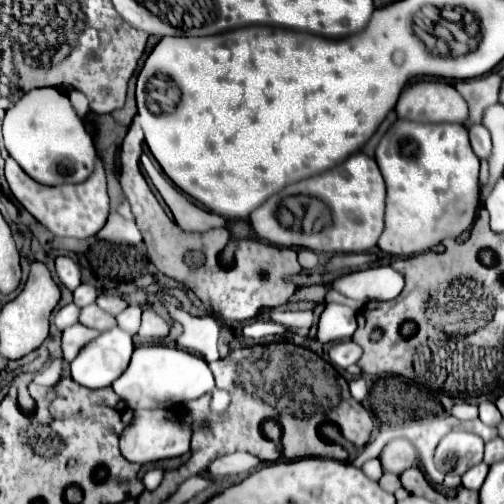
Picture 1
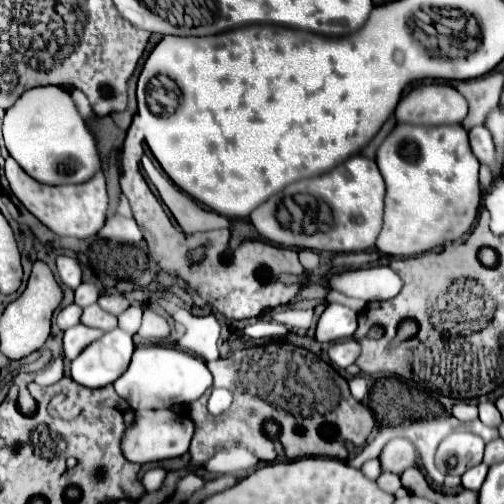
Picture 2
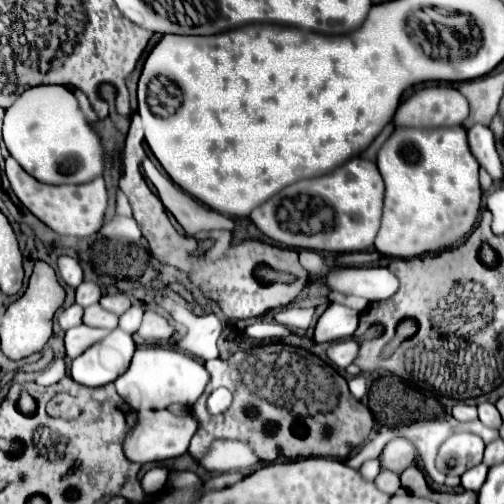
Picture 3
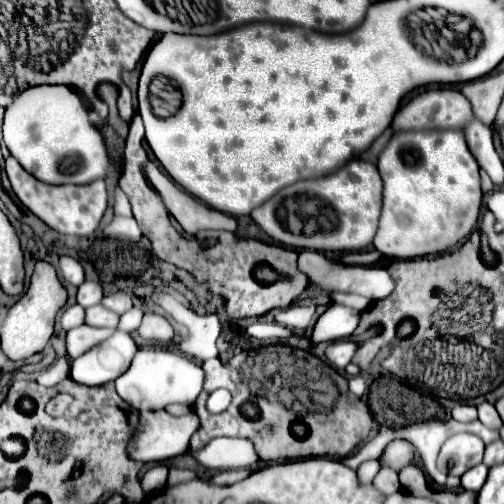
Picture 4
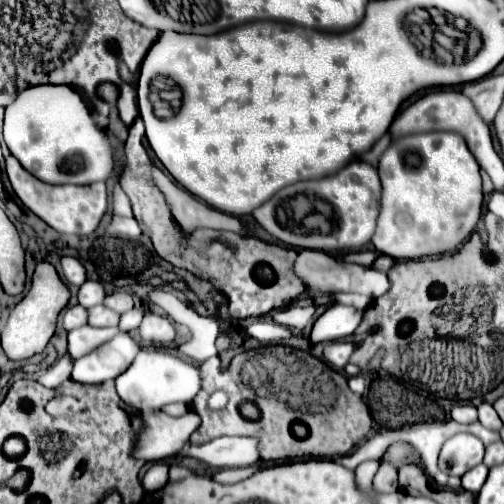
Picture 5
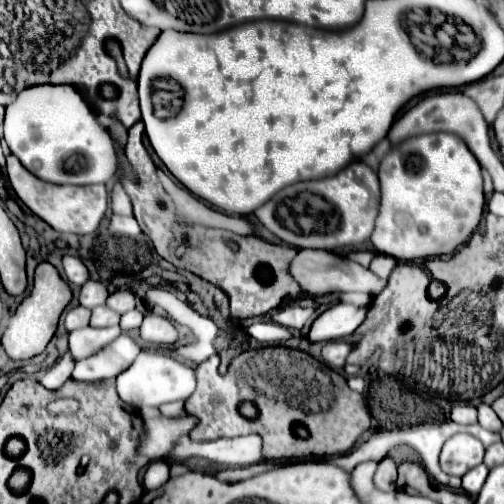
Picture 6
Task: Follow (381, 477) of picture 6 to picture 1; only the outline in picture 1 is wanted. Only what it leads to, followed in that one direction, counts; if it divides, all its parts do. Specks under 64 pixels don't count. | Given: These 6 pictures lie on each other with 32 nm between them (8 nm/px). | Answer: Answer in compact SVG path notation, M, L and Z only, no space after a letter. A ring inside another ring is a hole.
M384 474L384 476L378 480L378 484L380 484L386 492L396 492L396 490L400 488L400 480L398 480L396 474Z

